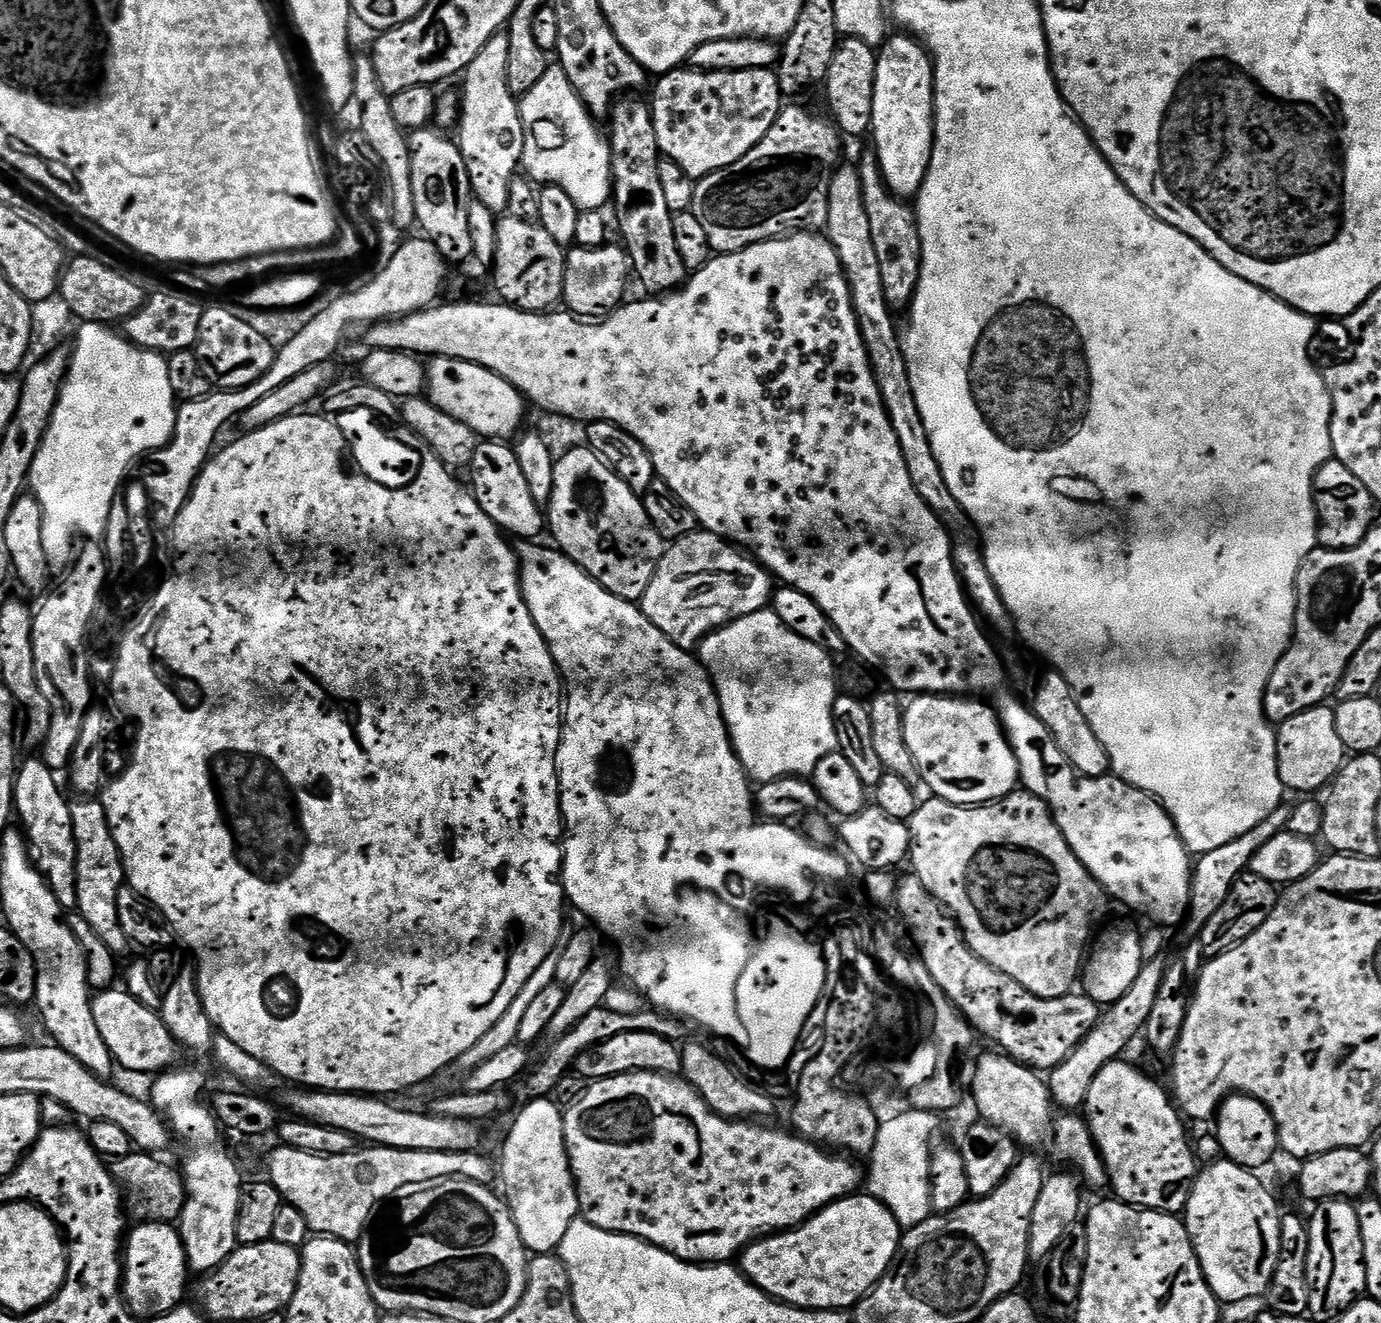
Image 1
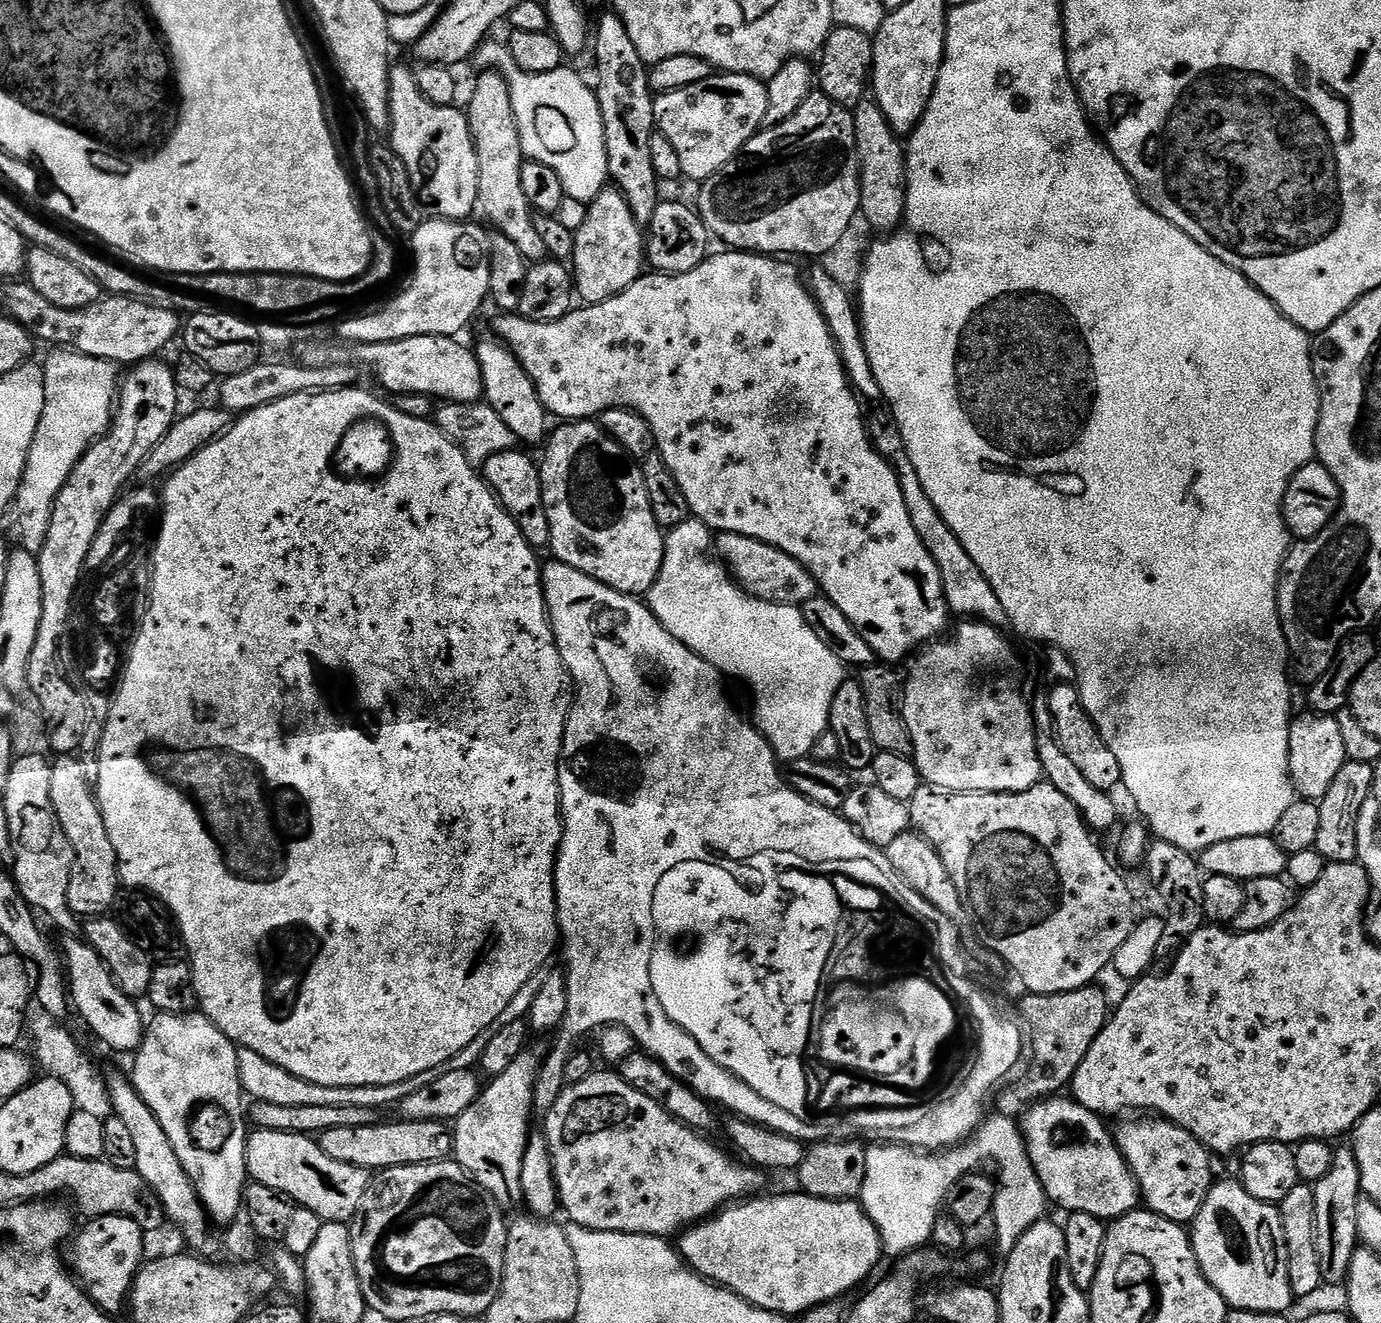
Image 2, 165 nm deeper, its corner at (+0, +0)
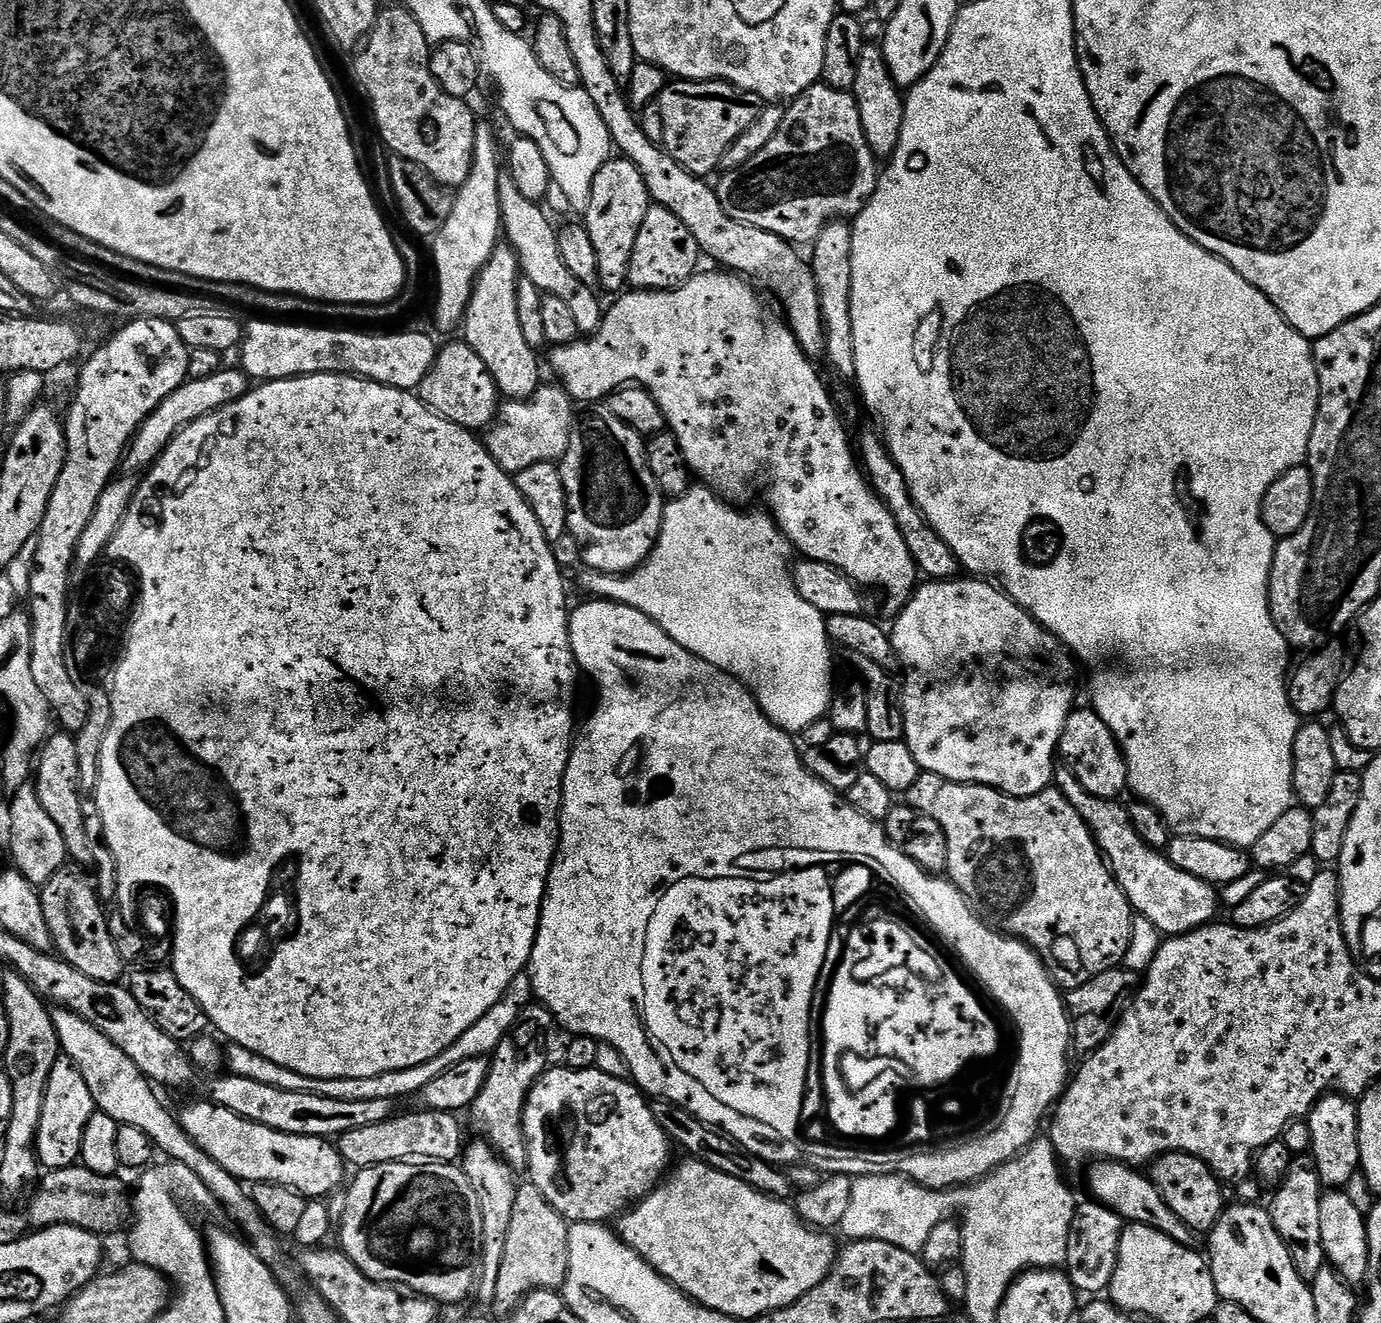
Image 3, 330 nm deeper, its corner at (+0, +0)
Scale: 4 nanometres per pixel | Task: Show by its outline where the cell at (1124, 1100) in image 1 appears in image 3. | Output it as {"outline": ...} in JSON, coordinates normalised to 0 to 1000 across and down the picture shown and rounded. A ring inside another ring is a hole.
{"outline":[[[845,871],[833,881],[833,891],[839,902],[841,902],[844,912],[847,912],[847,915],[850,915],[850,918],[853,918],[853,921],[856,921],[856,924],[859,924],[864,932],[877,931],[887,915],[888,908],[886,901],[883,899],[886,898],[884,893],[881,891],[875,879],[868,877],[867,874],[858,871]]]}

